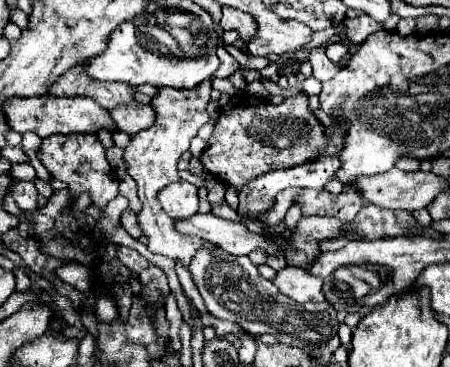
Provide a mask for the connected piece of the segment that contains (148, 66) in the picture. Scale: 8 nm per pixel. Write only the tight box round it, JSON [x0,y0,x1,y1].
[83,16,219,88]

